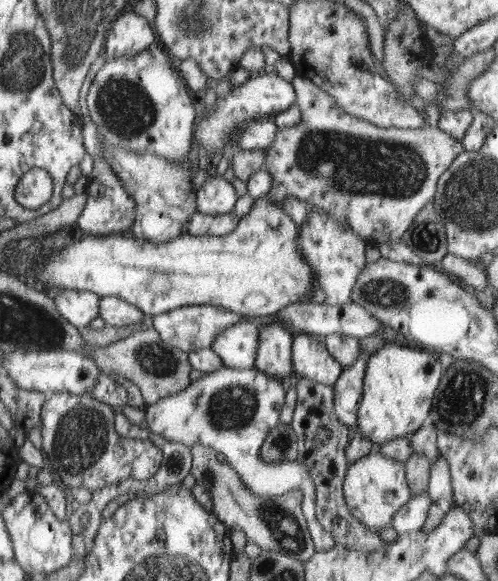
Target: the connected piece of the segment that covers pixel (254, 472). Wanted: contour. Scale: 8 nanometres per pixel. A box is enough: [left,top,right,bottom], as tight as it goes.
[145,366,337,552]

